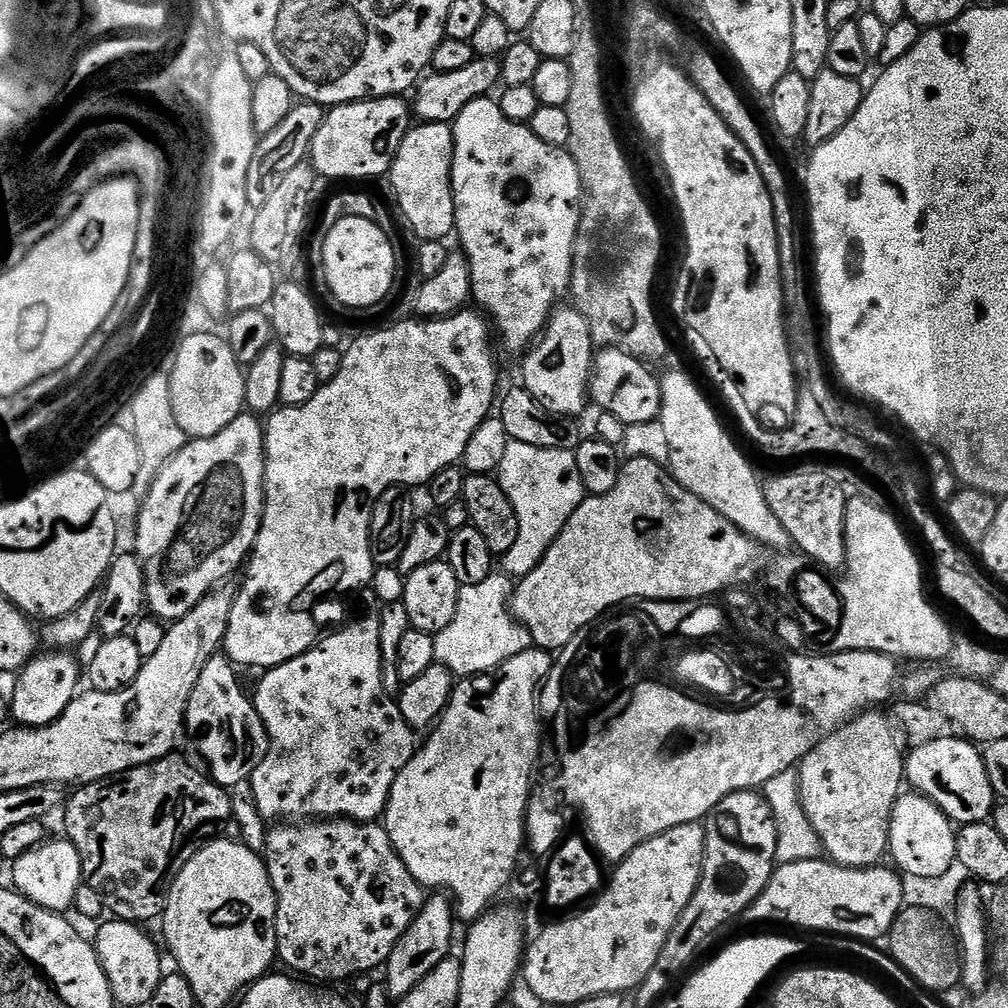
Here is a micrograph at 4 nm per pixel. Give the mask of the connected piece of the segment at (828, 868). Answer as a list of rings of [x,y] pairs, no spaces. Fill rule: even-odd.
[[[827,858],[779,865],[762,894],[748,908],[747,919],[777,920],[780,924],[804,928],[808,934],[818,927],[876,936],[892,921],[903,886],[901,873],[884,867],[847,868]]]

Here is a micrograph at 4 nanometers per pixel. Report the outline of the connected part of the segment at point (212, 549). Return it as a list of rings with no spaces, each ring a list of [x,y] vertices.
[[[241,414],[226,426],[226,430],[218,430],[210,438],[201,440],[189,439],[184,445],[184,449],[170,461],[164,469],[156,476],[154,486],[148,491],[148,496],[139,505],[140,517],[136,520],[136,549],[134,555],[144,567],[144,599],[146,608],[155,619],[161,622],[171,622],[180,620],[202,598],[206,598],[214,591],[217,591],[225,583],[227,576],[232,576],[236,572],[236,567],[243,565],[249,559],[250,553],[256,547],[256,536],[260,533],[260,519],[264,517],[264,434],[266,428],[261,417],[256,414]]]

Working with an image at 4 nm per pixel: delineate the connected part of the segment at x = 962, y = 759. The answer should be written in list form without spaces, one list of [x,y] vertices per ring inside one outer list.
[[[946,734],[934,742],[926,742],[926,746],[912,748],[904,761],[904,775],[910,788],[912,784],[913,793],[934,802],[956,826],[985,823],[998,803],[990,778],[986,778],[981,749],[955,734]]]

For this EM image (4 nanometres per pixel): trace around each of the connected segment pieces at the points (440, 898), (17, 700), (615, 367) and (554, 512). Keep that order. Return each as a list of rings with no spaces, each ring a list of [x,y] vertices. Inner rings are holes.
[[[432,894],[425,899],[419,914],[410,922],[406,934],[398,938],[388,963],[383,969],[383,983],[387,985],[388,995],[393,1001],[399,1002],[403,996],[410,994],[438,962],[449,959],[452,948],[452,920],[454,921],[454,904],[447,895]]]
[[[48,650],[43,654],[37,655],[29,662],[25,668],[21,668],[15,677],[16,685],[10,693],[10,716],[17,725],[25,728],[41,728],[50,722],[54,722],[70,706],[70,702],[75,700],[78,695],[78,689],[82,684],[82,664],[75,660],[73,653],[68,650]]]
[[[600,348],[595,353],[592,361],[592,383],[590,385],[590,400],[593,405],[597,404],[600,412],[609,412],[615,418],[618,418],[625,425],[636,423],[650,423],[655,421],[660,415],[662,406],[662,390],[660,389],[660,380],[651,372],[649,365],[643,360],[634,358],[622,350],[613,348]]]
[[[513,440],[506,446],[498,479],[514,506],[514,514],[518,514],[518,538],[502,557],[502,564],[513,578],[519,578],[530,574],[542,562],[574,510],[586,499],[584,483],[578,474],[575,452],[541,450],[539,446],[526,446],[526,442]]]

